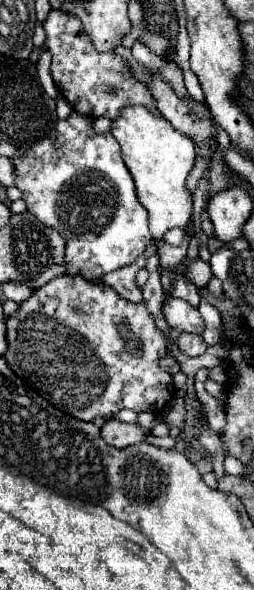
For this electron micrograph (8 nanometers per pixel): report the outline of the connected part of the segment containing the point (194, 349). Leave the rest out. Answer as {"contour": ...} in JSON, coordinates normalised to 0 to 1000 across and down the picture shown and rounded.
{"contour":[[[717,564],[709,575],[701,575],[701,588],[724,602],[748,602],[748,605],[780,605],[780,602],[803,602],[819,585],[803,581],[795,568],[764,568],[764,564]]]}

